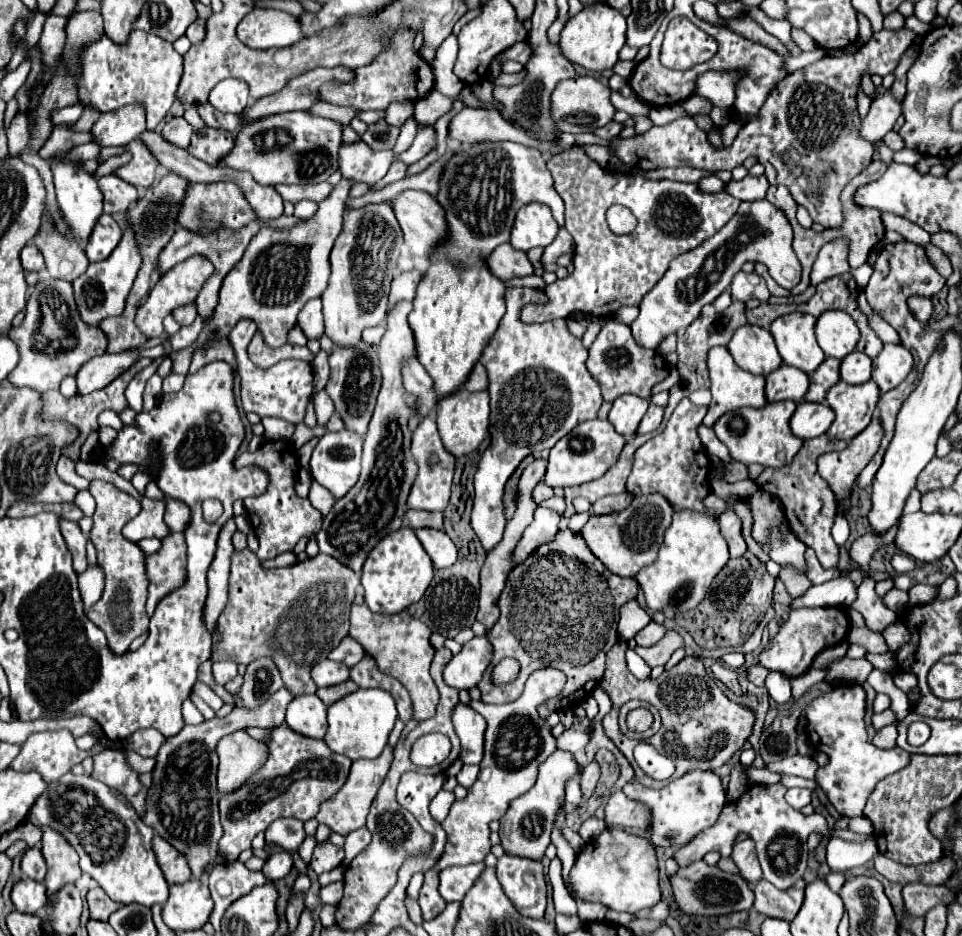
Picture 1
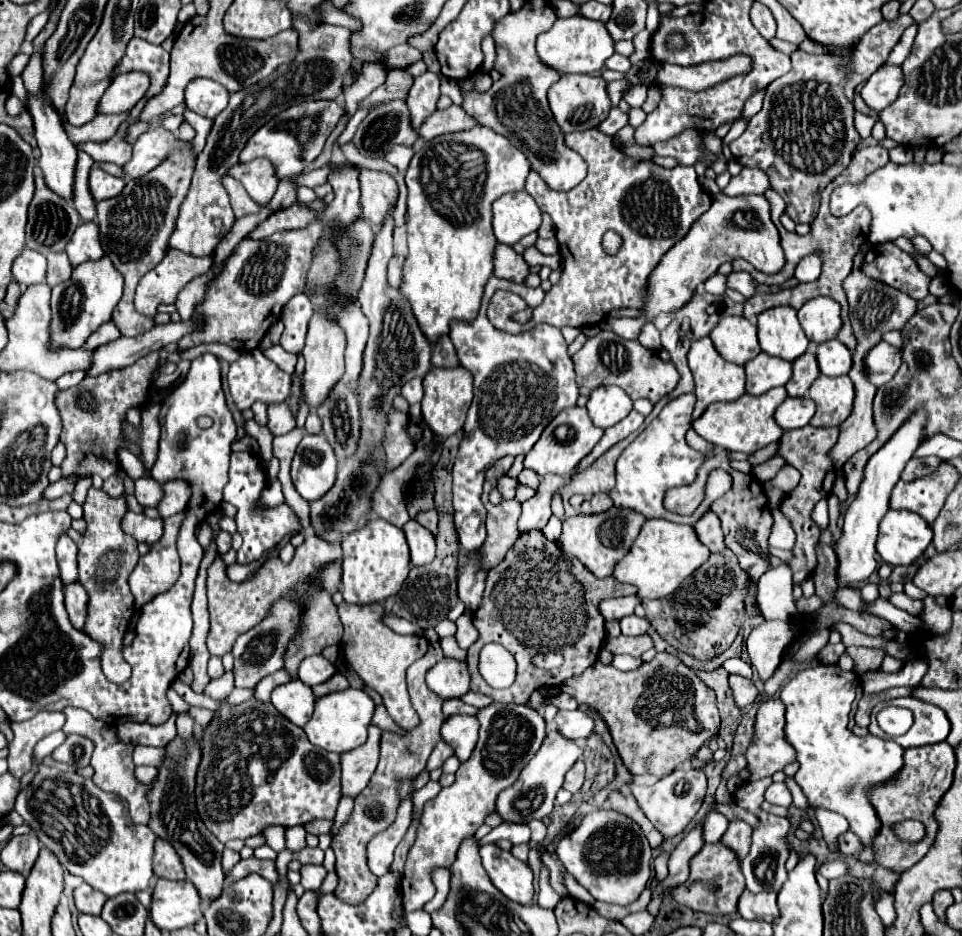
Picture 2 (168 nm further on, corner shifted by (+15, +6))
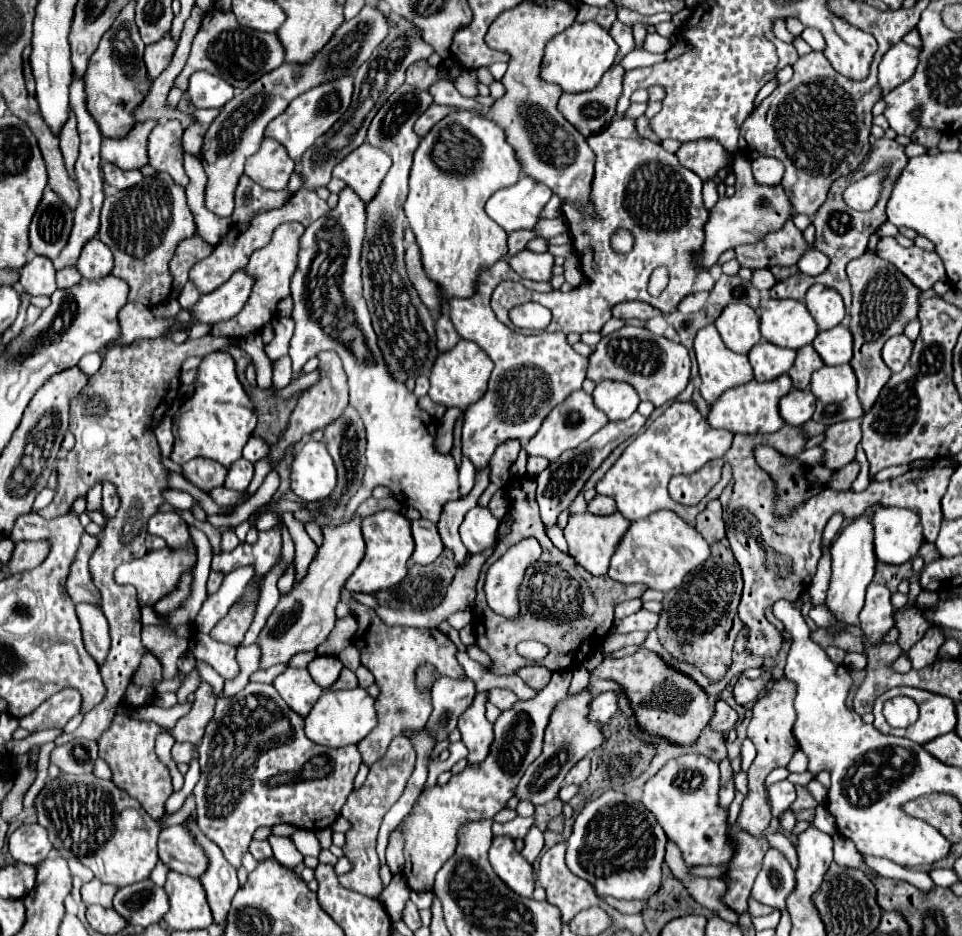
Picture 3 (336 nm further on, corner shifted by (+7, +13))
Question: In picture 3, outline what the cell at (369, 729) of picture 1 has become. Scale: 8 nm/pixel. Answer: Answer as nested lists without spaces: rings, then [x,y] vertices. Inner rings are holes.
[[[363,688],[323,692],[321,698],[315,702],[313,710],[309,712],[309,716],[305,718],[305,734],[307,734],[307,738],[321,744],[321,746],[329,746],[329,748],[341,748],[341,746],[357,744],[377,724],[373,702],[375,700]]]

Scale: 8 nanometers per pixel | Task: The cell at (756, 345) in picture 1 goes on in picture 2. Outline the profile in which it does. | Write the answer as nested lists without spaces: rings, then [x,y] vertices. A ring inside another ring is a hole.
[[[723,317],[709,337],[719,355],[737,365],[745,365],[761,353],[757,325],[745,317]]]

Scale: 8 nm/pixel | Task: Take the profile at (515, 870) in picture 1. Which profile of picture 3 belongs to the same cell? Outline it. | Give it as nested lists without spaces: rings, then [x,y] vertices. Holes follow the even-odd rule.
[[[495,836],[489,850],[489,862],[495,874],[519,896],[531,896],[535,888],[531,864],[515,850],[513,838]]]

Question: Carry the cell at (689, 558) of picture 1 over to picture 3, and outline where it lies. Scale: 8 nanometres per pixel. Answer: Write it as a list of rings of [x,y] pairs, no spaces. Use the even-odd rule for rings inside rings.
[[[661,510],[645,520],[631,522],[615,548],[607,574],[609,578],[623,584],[641,582],[651,590],[669,592],[683,582],[689,570],[701,566],[701,562],[705,562],[709,554],[709,544],[697,534],[697,530],[693,530],[691,524],[683,522],[681,518],[677,518],[677,514],[669,510]]]

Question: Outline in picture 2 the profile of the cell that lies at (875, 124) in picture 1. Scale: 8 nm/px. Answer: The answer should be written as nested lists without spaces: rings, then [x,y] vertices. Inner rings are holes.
[[[883,65],[863,85],[861,97],[869,109],[873,109],[875,113],[881,113],[885,107],[889,107],[897,99],[901,85],[903,85],[901,67]]]

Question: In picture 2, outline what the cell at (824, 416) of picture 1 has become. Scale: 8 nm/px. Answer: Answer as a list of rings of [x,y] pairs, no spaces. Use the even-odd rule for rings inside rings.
[[[787,397],[775,411],[775,421],[783,431],[805,427],[815,415],[815,403],[809,397]]]

